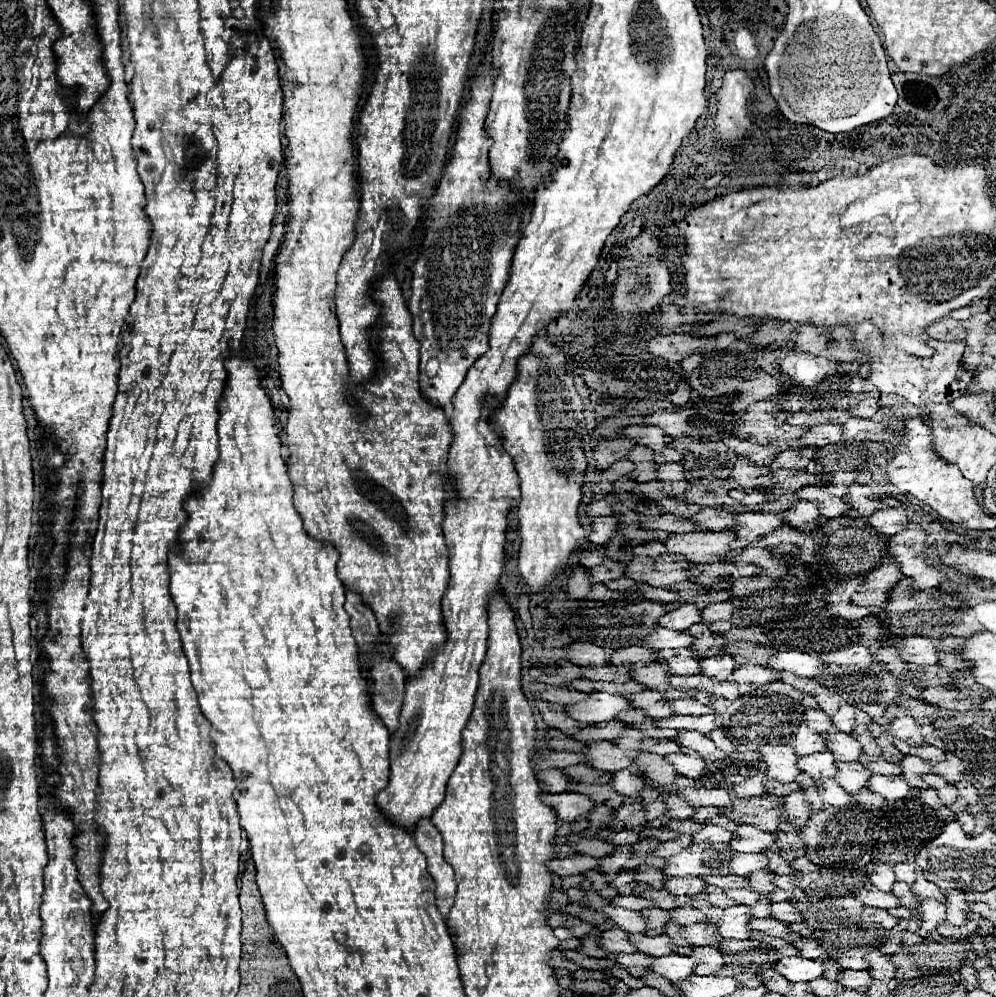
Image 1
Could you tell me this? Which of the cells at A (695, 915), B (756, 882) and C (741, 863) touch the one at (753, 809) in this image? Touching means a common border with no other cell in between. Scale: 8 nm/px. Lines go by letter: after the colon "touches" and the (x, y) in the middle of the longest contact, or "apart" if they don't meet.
A: apart
B: apart
C: apart

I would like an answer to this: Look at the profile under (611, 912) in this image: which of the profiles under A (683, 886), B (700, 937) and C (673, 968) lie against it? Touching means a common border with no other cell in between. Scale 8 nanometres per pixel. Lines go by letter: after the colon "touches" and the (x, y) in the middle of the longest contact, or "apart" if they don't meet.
A: apart
B: apart
C: apart

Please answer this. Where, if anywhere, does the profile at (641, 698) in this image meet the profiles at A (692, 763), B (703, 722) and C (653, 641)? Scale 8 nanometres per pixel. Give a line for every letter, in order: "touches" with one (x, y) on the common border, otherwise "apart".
A: apart
B: touches (664, 718)
C: apart

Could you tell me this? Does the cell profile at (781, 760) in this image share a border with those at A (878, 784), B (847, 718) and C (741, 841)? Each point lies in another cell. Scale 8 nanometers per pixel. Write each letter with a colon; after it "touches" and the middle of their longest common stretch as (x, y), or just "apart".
A: apart
B: apart
C: apart

